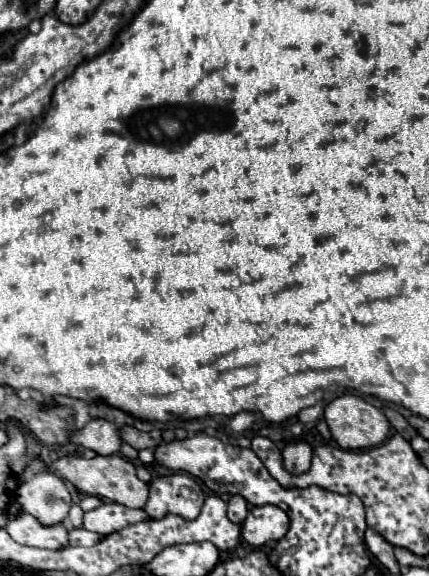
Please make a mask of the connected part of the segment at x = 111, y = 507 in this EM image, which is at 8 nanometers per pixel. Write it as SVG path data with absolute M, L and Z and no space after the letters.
M104 503L98 509L92 509L84 515L82 529L96 531L98 535L108 535L146 519L150 517L142 509L130 509L118 503Z

